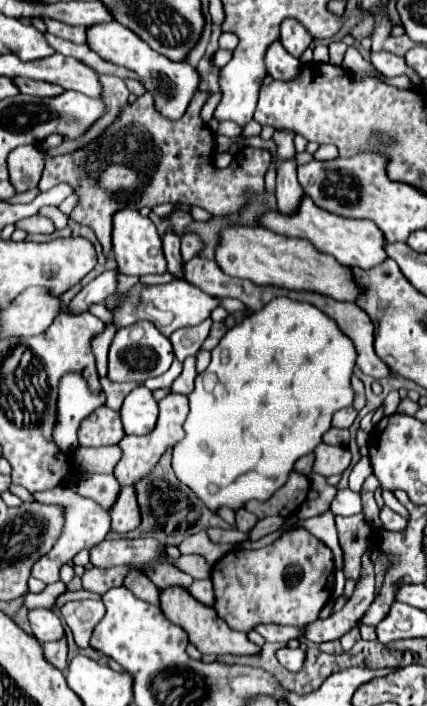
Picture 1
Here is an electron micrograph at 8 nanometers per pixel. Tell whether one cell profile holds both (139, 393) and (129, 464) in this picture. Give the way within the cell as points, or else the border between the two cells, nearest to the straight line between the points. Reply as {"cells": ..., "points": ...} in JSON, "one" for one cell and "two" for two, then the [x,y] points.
{"cells":"two","points":[[127,434],[137,436],[149,435],[156,428],[156,423],[159,417],[159,402]]}

